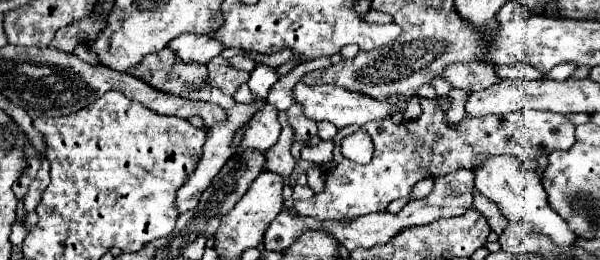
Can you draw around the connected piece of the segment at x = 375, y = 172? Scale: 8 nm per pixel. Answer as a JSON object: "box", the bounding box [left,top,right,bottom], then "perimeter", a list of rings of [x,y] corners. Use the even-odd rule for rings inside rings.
{"box":[295,99,575,221],"perimeter":[[[421,99],[421,115],[413,121],[393,123],[390,118],[369,121],[365,125],[351,125],[337,131],[333,137],[333,161],[335,169],[327,171],[325,187],[321,193],[307,201],[295,201],[295,209],[317,221],[347,221],[367,213],[381,213],[387,205],[399,197],[407,197],[411,187],[421,179],[435,179],[457,169],[477,169],[493,155],[513,155],[521,161],[549,155],[557,149],[567,151],[575,141],[575,125],[563,114],[536,111],[533,119],[523,117],[521,111],[506,115],[467,115],[461,123],[447,123],[445,111],[437,105],[437,99]],[[355,131],[367,131],[375,143],[375,155],[371,163],[359,165],[343,157],[341,139]]]}

